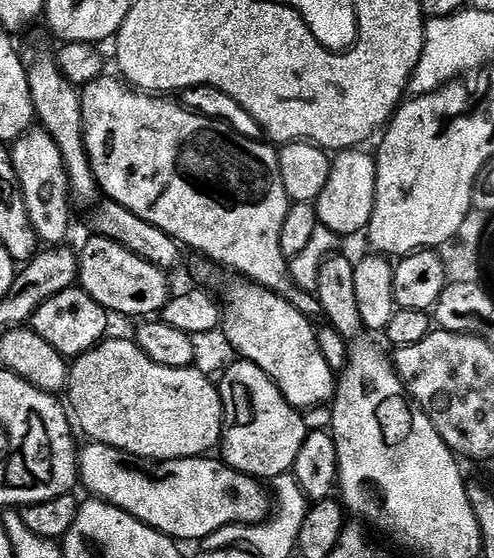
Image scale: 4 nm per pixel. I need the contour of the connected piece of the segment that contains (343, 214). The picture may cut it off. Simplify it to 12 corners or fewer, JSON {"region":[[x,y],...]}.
{"region":[[371,153],[333,157],[316,201],[339,238],[370,226],[378,165]]}

